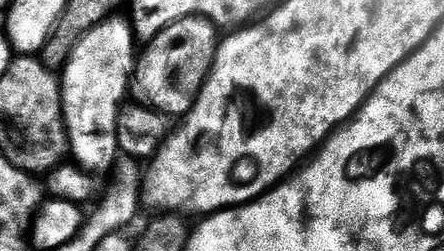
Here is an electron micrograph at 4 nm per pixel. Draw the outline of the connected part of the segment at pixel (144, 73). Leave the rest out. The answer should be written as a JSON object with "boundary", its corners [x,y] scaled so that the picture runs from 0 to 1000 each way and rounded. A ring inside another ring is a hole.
{"boundary":[[[462,64],[414,68],[374,104],[351,151],[322,183],[324,215],[311,227],[304,263],[302,323],[315,335],[324,386],[345,438],[376,458],[381,470],[412,470],[432,438],[432,414],[459,319],[477,287],[477,259],[493,195],[489,104]]]}

